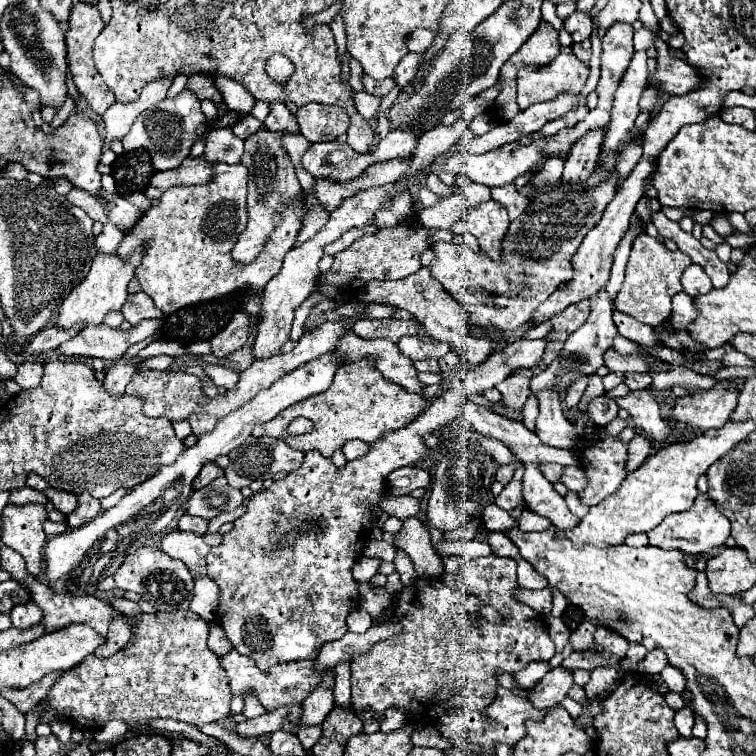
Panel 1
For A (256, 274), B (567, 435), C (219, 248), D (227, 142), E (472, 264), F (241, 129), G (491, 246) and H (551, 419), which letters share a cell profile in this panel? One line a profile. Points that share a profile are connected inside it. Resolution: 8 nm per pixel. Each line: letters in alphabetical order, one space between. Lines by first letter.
A C
B H
D
E
F
G

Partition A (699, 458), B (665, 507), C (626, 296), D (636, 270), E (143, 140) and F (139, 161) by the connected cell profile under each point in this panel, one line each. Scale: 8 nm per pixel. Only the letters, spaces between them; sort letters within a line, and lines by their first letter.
A B
C D
E
F

